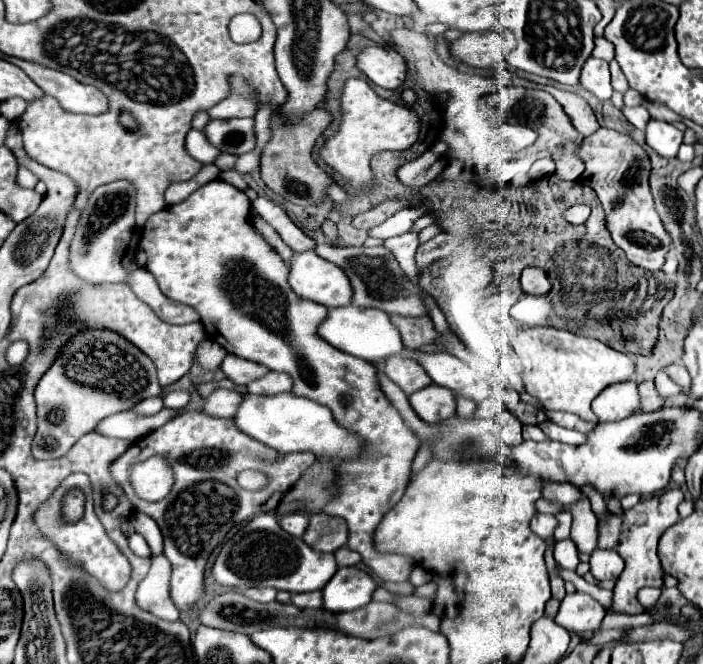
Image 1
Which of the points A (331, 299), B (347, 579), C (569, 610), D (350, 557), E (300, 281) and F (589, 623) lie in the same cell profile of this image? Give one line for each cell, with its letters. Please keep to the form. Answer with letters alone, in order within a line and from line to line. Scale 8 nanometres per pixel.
A E
B
C F
D

